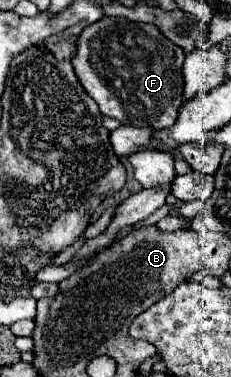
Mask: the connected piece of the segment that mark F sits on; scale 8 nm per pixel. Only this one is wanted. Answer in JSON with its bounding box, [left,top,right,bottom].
[73,17,185,129]

